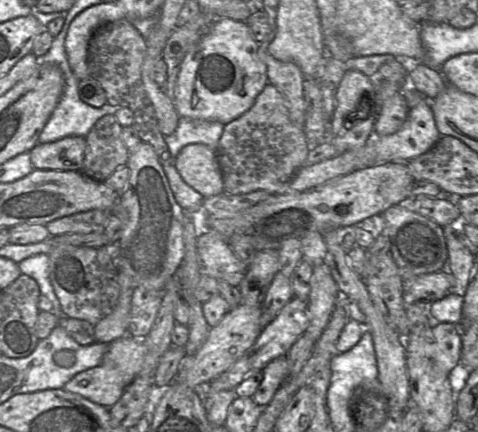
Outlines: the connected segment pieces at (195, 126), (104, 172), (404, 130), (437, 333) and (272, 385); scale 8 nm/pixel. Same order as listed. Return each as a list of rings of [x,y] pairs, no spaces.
[[[180,117],[174,133],[164,136],[164,139],[173,159],[182,148],[189,144],[205,144],[215,151],[223,134],[224,126],[217,121]]]
[[[113,113],[101,117],[91,128],[86,140],[81,172],[96,181],[105,181],[118,168],[125,166],[129,150],[121,138],[122,126]]]
[[[423,98],[417,105],[409,109],[406,121],[396,133],[386,136],[374,133],[374,136],[370,136],[362,147],[311,166],[303,166],[281,191],[303,192],[361,169],[381,166],[392,161],[410,161],[429,151],[439,138],[440,133],[435,123],[430,101]]]
[[[442,322],[432,327],[432,333],[435,338],[435,358],[450,373],[461,360],[460,327],[454,323]]]
[[[282,356],[269,362],[262,370],[263,379],[253,395],[254,402],[261,408],[266,407],[277,390],[288,378],[287,357]]]

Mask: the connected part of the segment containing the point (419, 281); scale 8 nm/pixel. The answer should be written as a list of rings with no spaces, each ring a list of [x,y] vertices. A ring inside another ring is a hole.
[[[449,271],[421,274],[403,280],[403,297],[406,304],[440,300],[451,293],[455,277]]]

